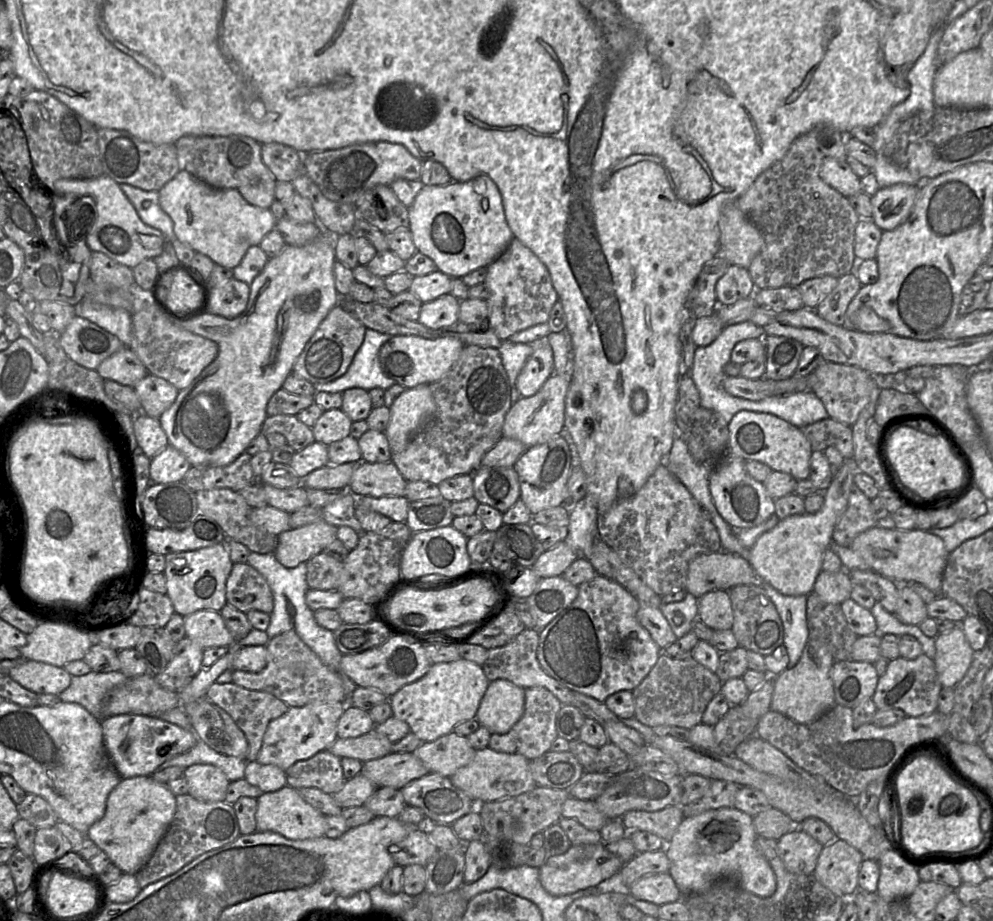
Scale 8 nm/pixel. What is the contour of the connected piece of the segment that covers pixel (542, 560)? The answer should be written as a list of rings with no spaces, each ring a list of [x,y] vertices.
[[[561,541],[544,551],[531,568],[540,578],[561,576],[577,558],[578,553]]]

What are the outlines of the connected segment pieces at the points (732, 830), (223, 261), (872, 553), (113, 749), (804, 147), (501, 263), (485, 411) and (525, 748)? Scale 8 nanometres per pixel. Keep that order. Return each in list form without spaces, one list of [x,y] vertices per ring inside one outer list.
[[[734,806],[684,818],[664,846],[670,861],[668,873],[682,897],[705,892],[721,879],[734,879],[743,889],[760,897],[771,896],[776,890],[776,876],[769,862],[755,847],[757,837],[753,817]]]
[[[179,171],[159,191],[159,205],[173,221],[177,240],[197,253],[208,256],[214,264],[233,270],[238,266],[252,246],[258,246],[262,239],[275,228],[276,219],[270,208],[260,208],[249,204],[235,189],[217,189],[198,180],[187,171]]]
[[[880,524],[857,535],[850,548],[876,573],[894,582],[918,582],[942,595],[942,575],[950,554],[939,537],[922,530],[898,530],[889,524]]]
[[[121,714],[101,720],[105,749],[121,779],[151,776],[165,761],[186,753],[198,742],[191,729],[164,721],[159,717]]]
[[[819,125],[798,136],[786,154],[761,173],[751,187],[736,201],[738,208],[754,223],[762,234],[764,243],[759,254],[747,269],[757,290],[798,287],[807,280],[832,276],[837,279],[856,268],[854,242],[856,225],[860,218],[848,199],[826,184],[820,177],[823,160],[831,157],[846,160],[845,143],[848,133]]]
[[[513,238],[505,252],[487,267],[483,282],[489,290],[487,298],[488,325],[504,341],[511,335],[546,323],[558,301],[551,277],[540,259],[519,240]]]
[[[477,345],[465,346],[452,368],[440,380],[429,385],[437,407],[435,415],[410,439],[403,451],[397,454],[392,454],[391,462],[395,464],[398,471],[407,482],[424,481],[438,485],[443,480],[457,475],[472,475],[472,473],[481,465],[484,455],[500,440],[501,437],[503,437],[502,428],[505,416],[513,403],[511,402],[511,386],[509,378],[503,366],[500,352],[497,348],[493,347],[481,347]]]
[[[543,687],[525,689],[524,713],[519,721],[505,734],[491,734],[488,747],[510,754],[521,754],[528,760],[538,758],[547,751],[558,737],[556,717],[562,707],[561,702]]]

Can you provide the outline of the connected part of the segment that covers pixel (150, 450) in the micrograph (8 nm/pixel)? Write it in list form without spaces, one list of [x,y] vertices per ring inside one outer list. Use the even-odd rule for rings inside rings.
[[[143,412],[132,414],[137,414],[133,424],[137,444],[147,457],[153,458],[169,445],[159,418],[150,417]]]

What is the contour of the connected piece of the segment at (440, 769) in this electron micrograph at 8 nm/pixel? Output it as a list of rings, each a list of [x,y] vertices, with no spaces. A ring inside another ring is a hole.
[[[451,732],[431,742],[423,742],[412,753],[429,772],[452,776],[457,769],[471,762],[475,749],[464,736]]]

